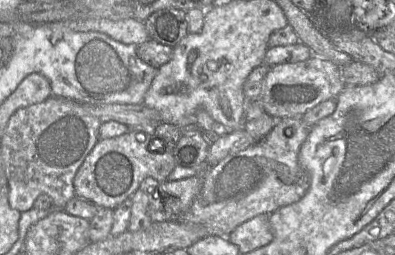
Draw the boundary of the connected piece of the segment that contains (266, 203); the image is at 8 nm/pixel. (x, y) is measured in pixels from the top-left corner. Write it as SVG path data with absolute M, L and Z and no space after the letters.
M300 117L277 120L273 129L262 139L255 141L246 149L228 155L204 172L202 186L191 207L178 220L203 225L209 235L228 236L238 225L259 215L299 201L310 186L310 177L299 164L298 152L309 134L309 128Z

